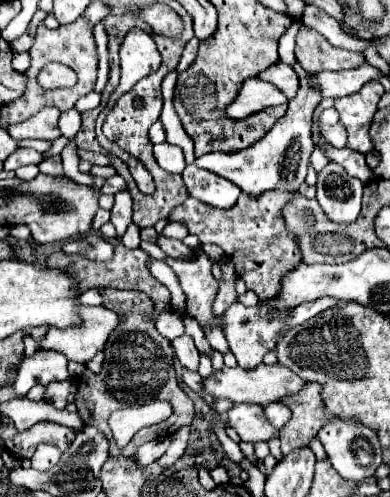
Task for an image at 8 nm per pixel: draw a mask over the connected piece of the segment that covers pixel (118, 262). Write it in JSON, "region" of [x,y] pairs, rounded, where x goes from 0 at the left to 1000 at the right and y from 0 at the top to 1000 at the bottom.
{"region":[[[300,491],[295,511],[290,511],[290,519],[279,527],[238,527],[238,523],[223,523],[223,519],[213,519],[203,511],[167,511],[167,507],[151,503],[151,507],[126,515],[121,535],[126,539],[182,543],[197,555],[203,575],[208,575],[213,588],[228,584],[228,579],[305,579],[305,584],[331,584],[336,579],[336,584],[356,584],[356,588],[382,592],[387,604],[397,608],[403,624],[418,624],[438,608],[438,592],[413,567],[403,567],[387,555],[382,539],[372,535],[372,523],[377,523],[377,511],[362,499],[356,503],[331,503],[315,491]]]}

